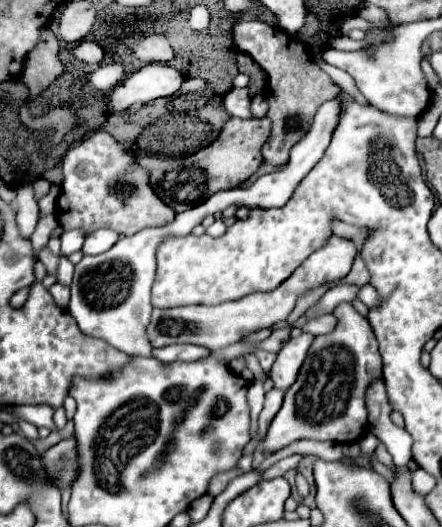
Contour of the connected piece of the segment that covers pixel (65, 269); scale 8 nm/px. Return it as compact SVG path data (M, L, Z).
M59 256L59 274L57 274L57 282L63 284L63 286L69 286L69 284L71 284L71 276L73 276L73 264L71 264L65 256Z

